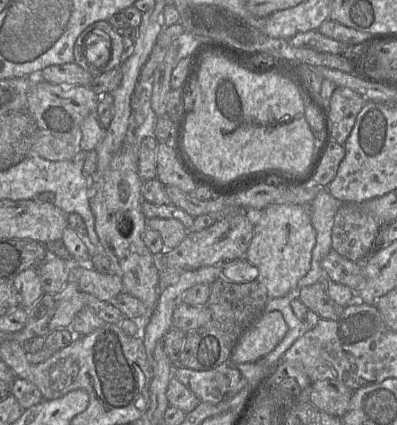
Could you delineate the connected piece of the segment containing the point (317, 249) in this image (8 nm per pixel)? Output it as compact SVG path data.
M322 187L310 203L311 220L316 232L316 243L312 250L310 270L298 281L296 290L317 283L324 278L321 263L332 249L331 235L334 216L341 204L342 202L332 196L326 187Z

